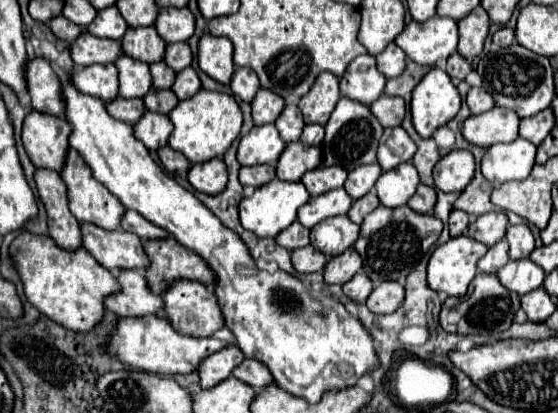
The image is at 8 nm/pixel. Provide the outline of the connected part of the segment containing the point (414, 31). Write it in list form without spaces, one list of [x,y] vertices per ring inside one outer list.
[[[433,16],[427,22],[411,22],[395,38],[395,44],[417,64],[433,66],[457,50],[457,22]]]

